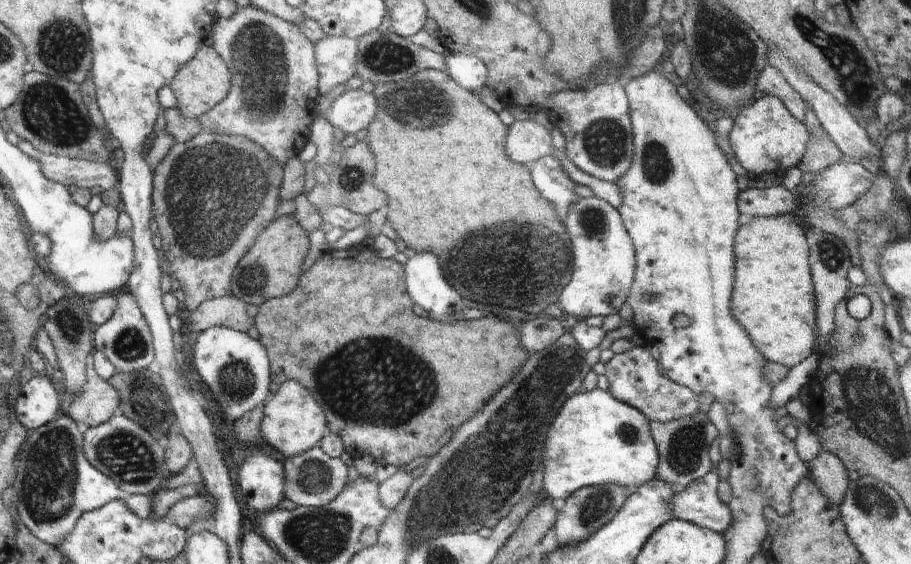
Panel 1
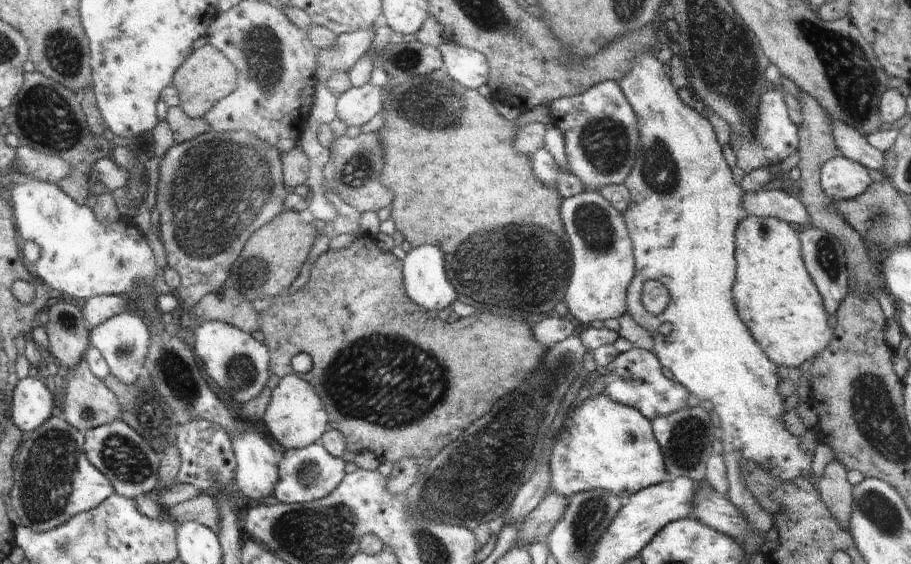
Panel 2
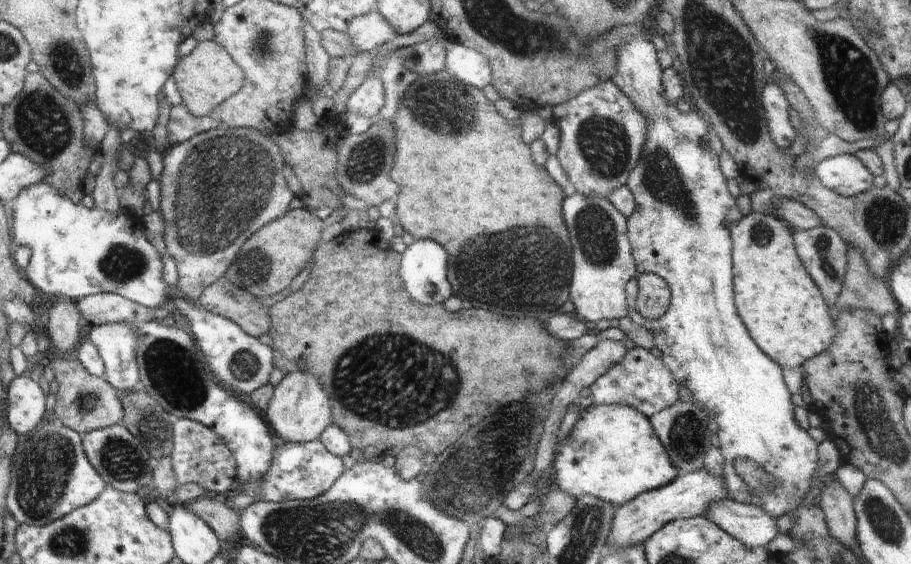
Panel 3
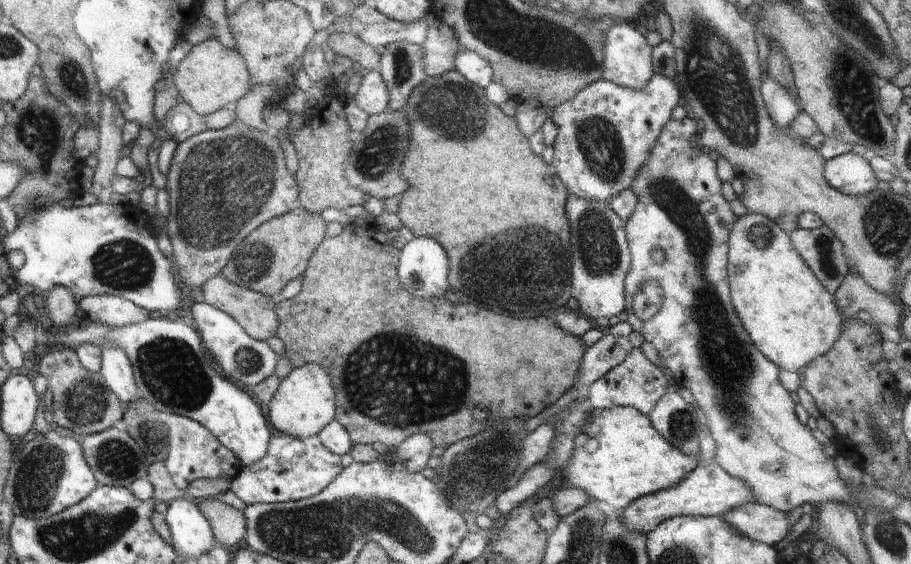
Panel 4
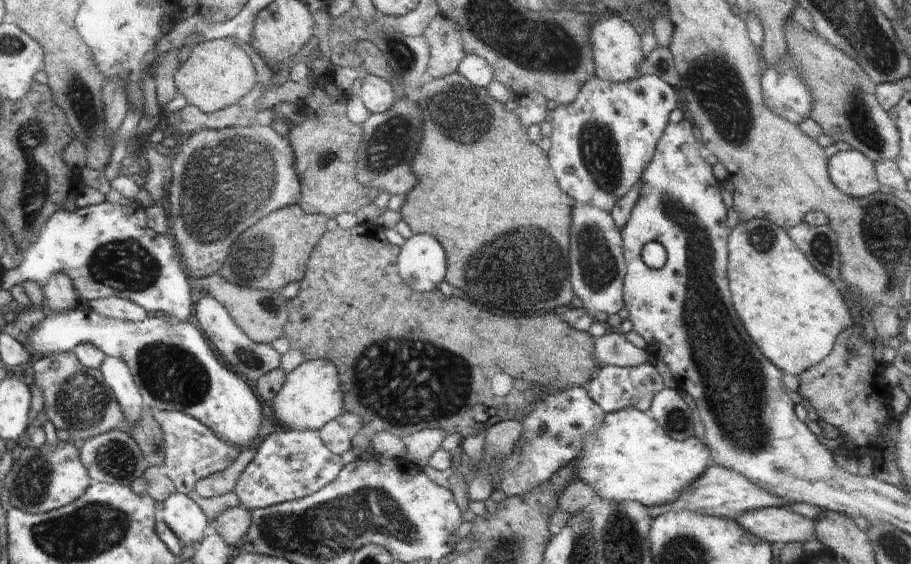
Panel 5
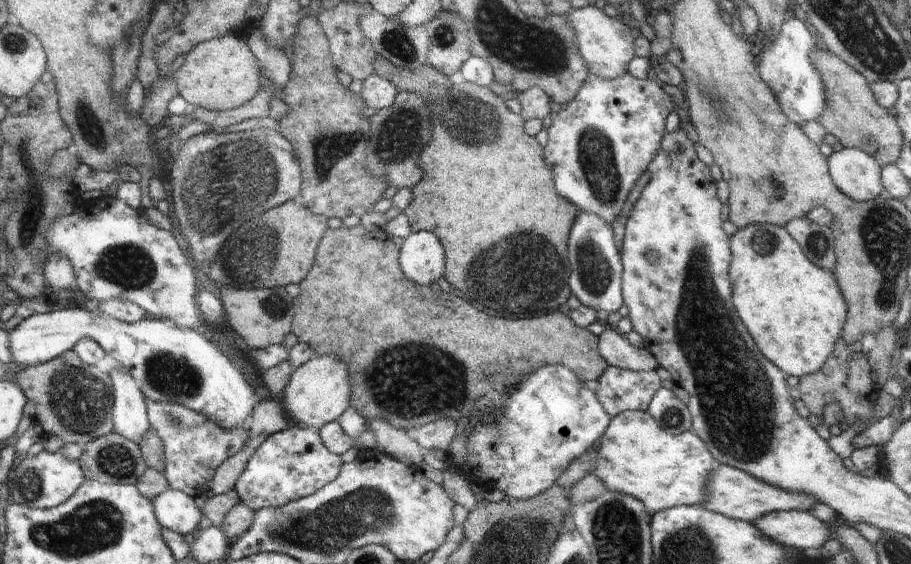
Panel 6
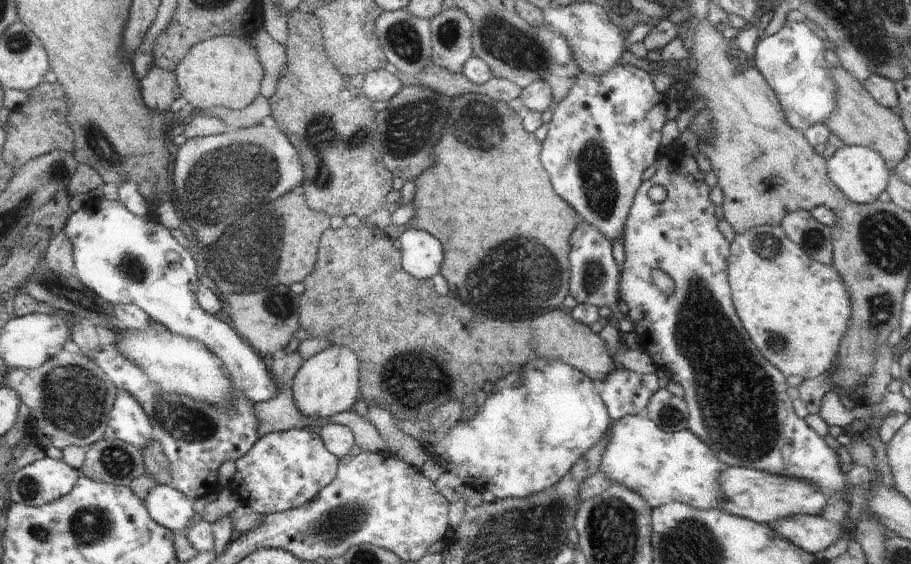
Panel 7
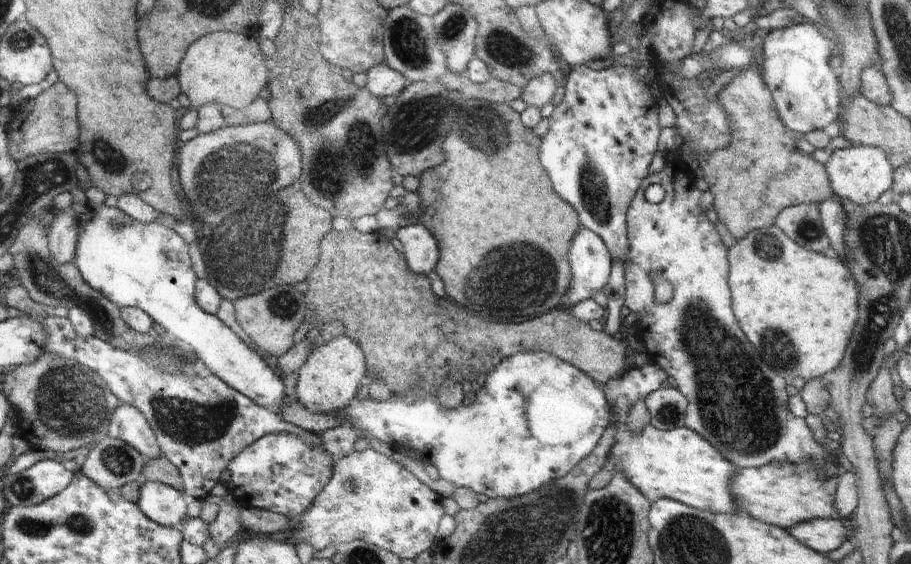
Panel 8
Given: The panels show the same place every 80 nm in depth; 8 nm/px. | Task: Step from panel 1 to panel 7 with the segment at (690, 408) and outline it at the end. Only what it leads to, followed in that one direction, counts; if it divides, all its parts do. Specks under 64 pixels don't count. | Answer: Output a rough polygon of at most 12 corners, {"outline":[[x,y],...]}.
{"outline":[[620,367],[597,387],[613,422],[645,414],[658,374]]}

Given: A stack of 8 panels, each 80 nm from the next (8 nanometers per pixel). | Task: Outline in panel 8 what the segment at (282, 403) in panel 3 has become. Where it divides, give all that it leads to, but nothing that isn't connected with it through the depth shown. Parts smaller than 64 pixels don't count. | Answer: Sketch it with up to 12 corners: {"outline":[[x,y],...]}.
{"outline":[[340,335],[311,350],[297,399],[343,411],[366,381],[366,355]]}

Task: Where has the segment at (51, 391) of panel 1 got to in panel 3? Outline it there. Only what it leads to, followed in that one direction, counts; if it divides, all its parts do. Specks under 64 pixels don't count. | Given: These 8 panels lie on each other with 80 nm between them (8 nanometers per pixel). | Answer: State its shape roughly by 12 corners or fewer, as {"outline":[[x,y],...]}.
{"outline":[[26,376],[8,390],[8,421],[17,434],[34,430],[46,394]]}

